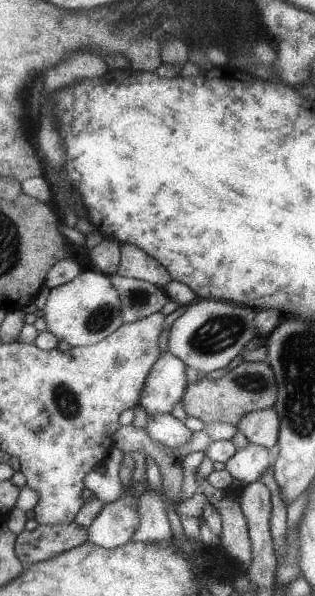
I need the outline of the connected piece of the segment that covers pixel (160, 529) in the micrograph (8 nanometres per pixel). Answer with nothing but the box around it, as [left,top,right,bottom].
[131,486,172,542]

